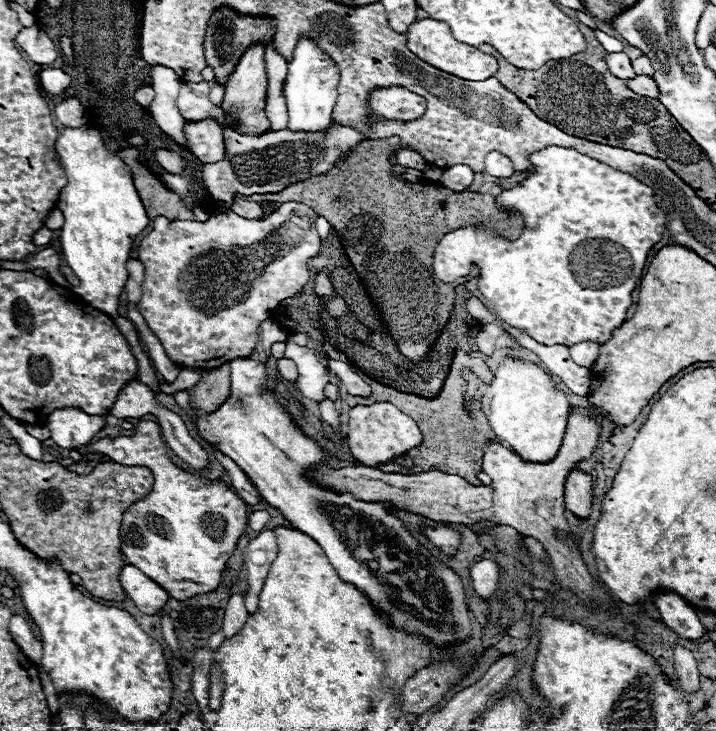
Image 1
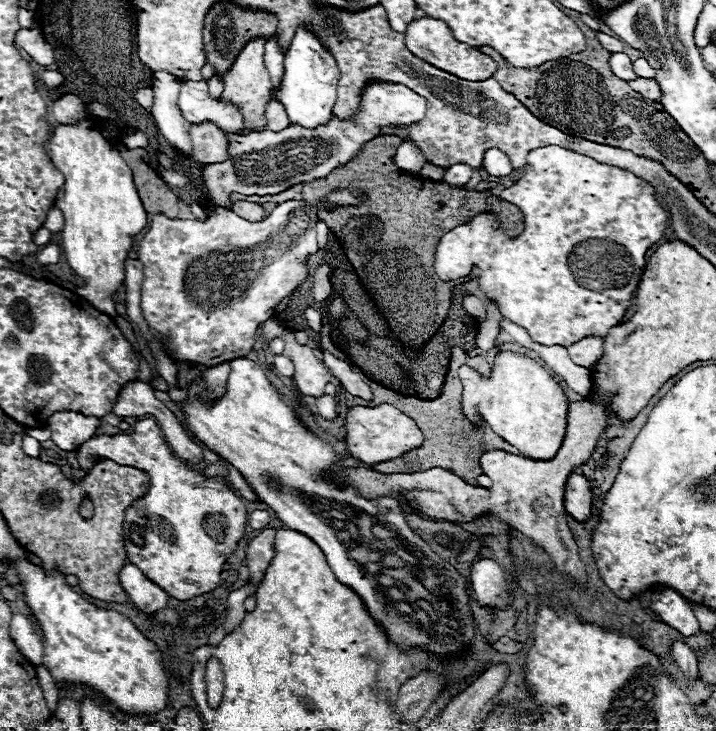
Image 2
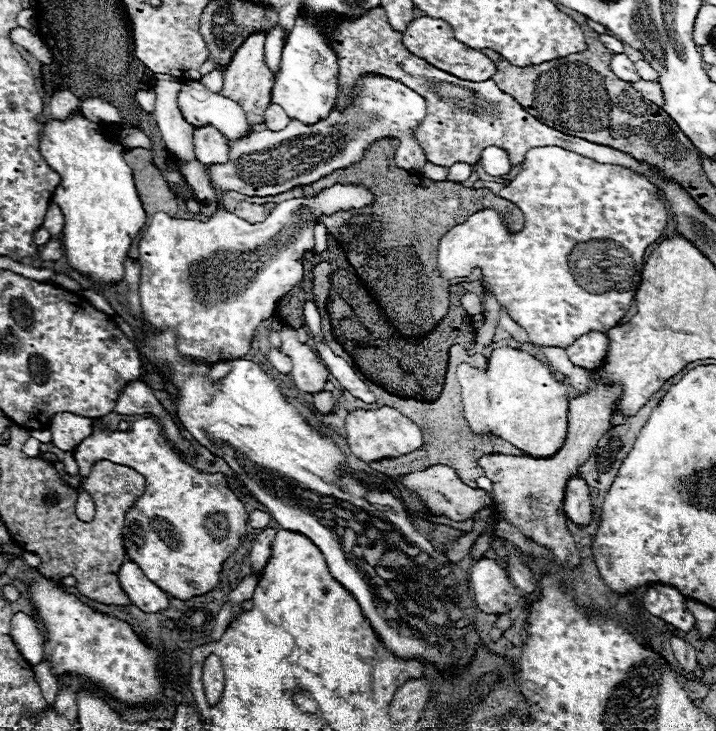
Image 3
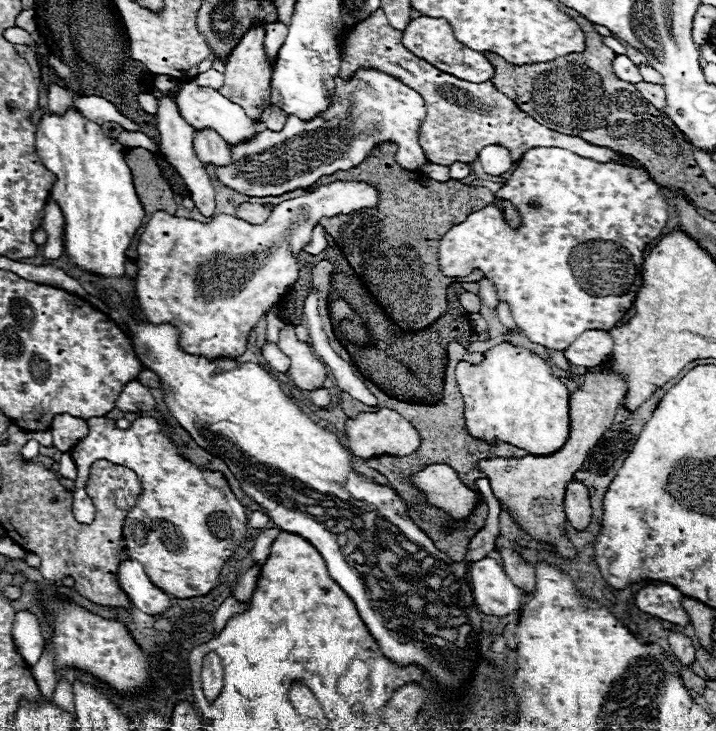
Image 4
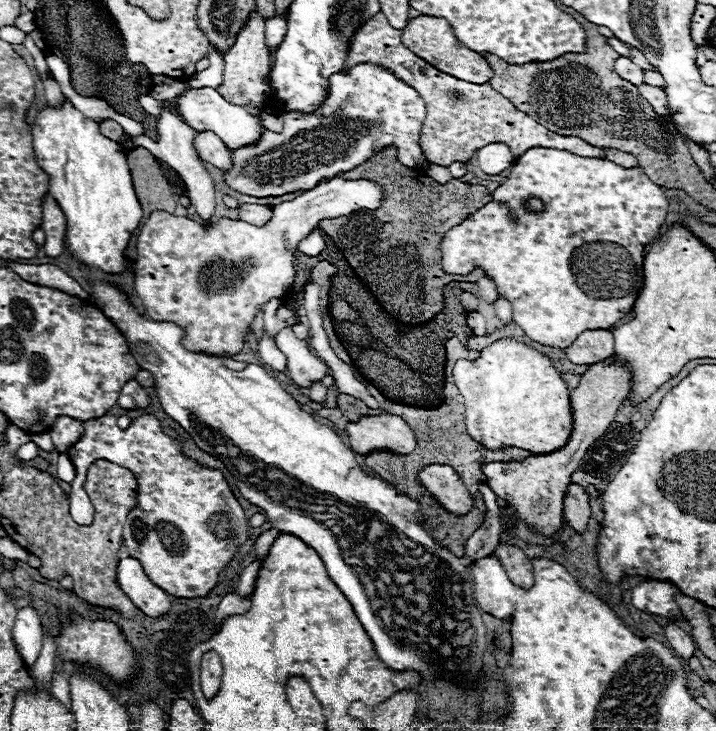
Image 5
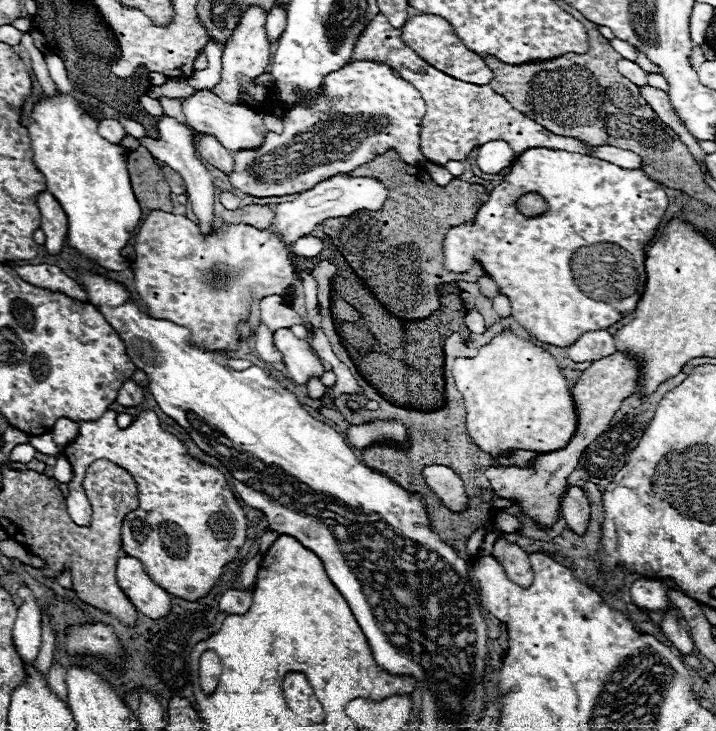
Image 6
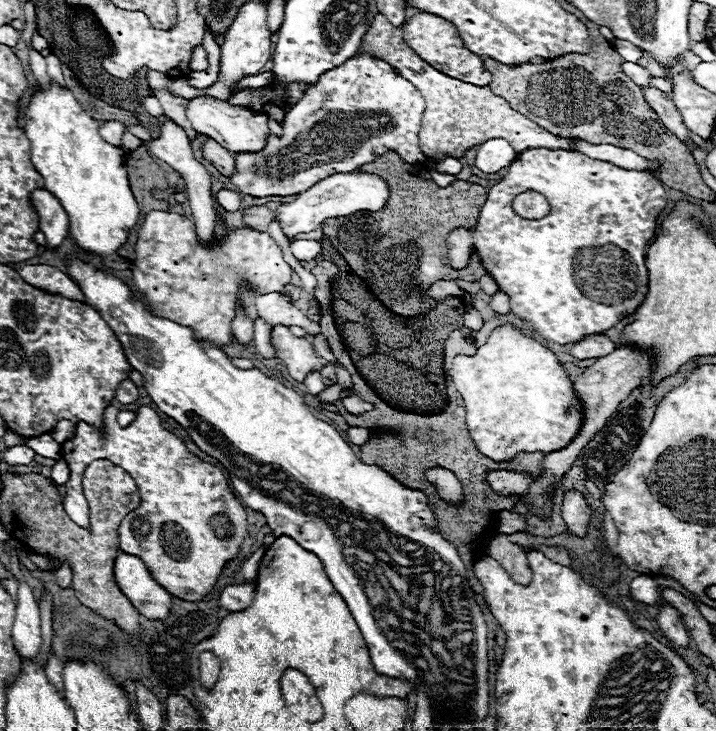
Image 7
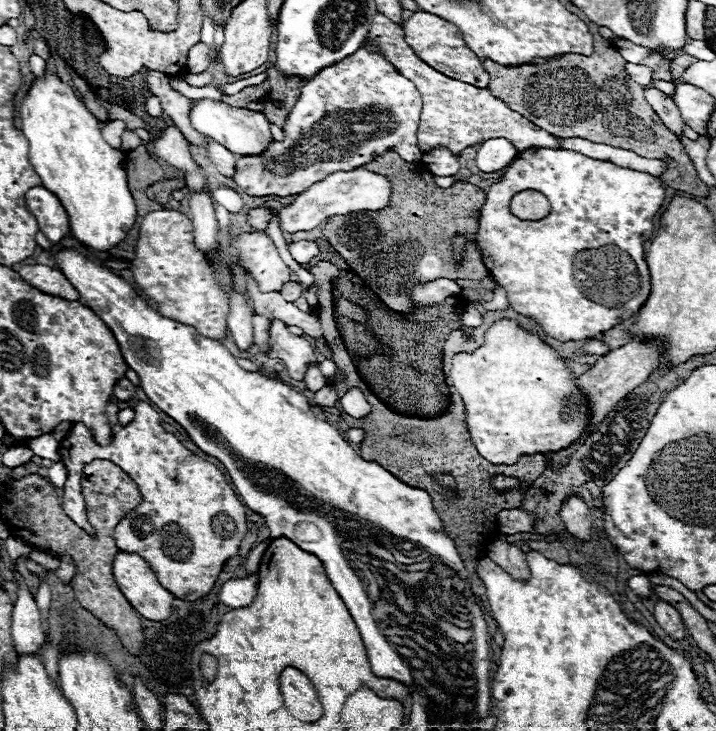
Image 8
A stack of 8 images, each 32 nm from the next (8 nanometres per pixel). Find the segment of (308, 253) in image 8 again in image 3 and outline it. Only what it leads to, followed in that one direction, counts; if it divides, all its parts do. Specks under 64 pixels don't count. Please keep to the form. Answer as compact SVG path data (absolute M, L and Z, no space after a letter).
M316 224L314 226L314 236L316 236L316 248L314 248L314 252L318 254L318 252L322 252L322 250L326 250L326 238L328 238L328 228L324 226L324 224Z

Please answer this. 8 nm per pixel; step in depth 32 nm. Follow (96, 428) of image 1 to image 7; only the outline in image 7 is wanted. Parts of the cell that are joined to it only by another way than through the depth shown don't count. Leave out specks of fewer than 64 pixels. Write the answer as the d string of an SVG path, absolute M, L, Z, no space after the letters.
M60 420L54 428L52 428L52 438L58 442L58 444L64 444L66 440L70 440L76 432L76 424L70 422L70 420Z

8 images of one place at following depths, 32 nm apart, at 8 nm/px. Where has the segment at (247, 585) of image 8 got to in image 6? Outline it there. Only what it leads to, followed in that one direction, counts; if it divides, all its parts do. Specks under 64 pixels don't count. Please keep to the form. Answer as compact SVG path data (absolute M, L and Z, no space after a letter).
M229 589L222 595L218 610L229 614L243 614L250 608L252 598L252 590Z

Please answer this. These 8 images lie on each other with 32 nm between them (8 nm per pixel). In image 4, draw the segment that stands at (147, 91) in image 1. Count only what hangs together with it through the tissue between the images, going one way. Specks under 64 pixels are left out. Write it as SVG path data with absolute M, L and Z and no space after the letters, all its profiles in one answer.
M142 92L142 94L138 94L138 102L140 102L140 106L142 106L148 114L154 114L154 112L156 112L156 98L152 96L152 92Z

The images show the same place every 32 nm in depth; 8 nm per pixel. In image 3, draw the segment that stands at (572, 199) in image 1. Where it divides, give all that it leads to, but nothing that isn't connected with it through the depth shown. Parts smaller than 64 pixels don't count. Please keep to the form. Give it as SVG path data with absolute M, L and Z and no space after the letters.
M560 146L532 148L520 166L518 176L498 192L508 196L524 212L526 226L518 234L508 234L492 208L476 212L464 224L446 232L438 244L436 270L442 278L468 276L472 268L482 270L482 286L487 286L508 312L508 316L522 326L530 342L540 346L568 348L582 334L608 332L628 312L638 290L644 252L654 244L668 220L668 210L658 196L658 188L644 176L614 164L600 164L592 158L564 150Z

